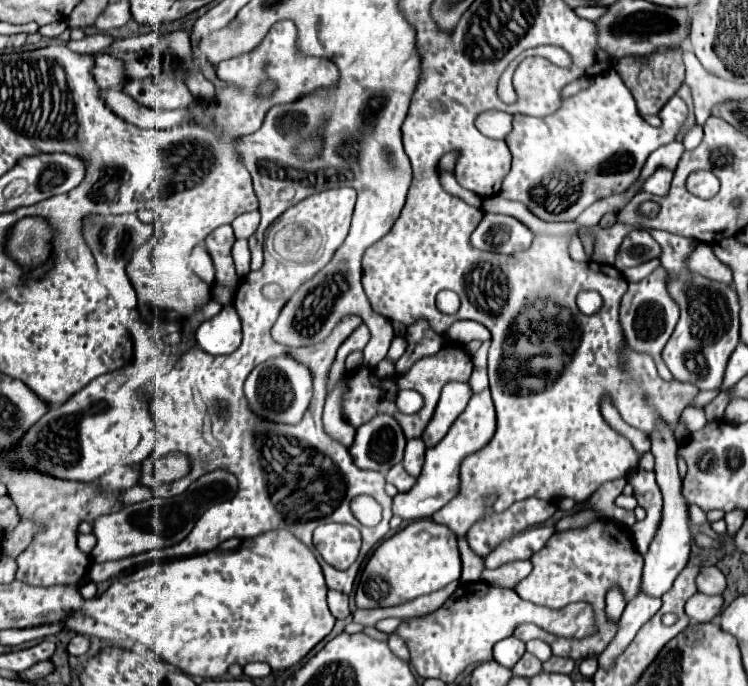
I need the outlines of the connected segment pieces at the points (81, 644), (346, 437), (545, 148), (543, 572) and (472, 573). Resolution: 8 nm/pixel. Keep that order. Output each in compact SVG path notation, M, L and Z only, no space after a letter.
M77 634L75 638L71 638L67 650L71 656L83 656L89 652L89 646L91 646L91 640L89 636L83 636L83 634Z
M347 375L343 376L336 384L334 390L327 396L322 422L327 430L327 434L331 434L333 438L341 440L341 444L345 444L347 448L353 444L355 438L355 428L345 420L341 411L341 398L343 395L342 390L346 390Z
M607 70L605 74L599 74L595 78L595 84L591 88L567 98L555 114L549 114L545 118L515 114L513 130L505 138L513 154L513 164L511 172L503 180L501 196L525 204L537 218L545 222L573 222L585 208L597 202L597 198L601 200L611 194L625 192L629 186L633 186L641 174L641 168L645 166L647 156L659 146L673 142L687 115L687 105L675 95L661 110L663 125L649 126L637 112L636 102L619 74L615 70Z
M599 520L583 530L567 530L567 532L555 532L547 544L539 550L539 558L533 558L533 572L523 578L515 592L533 604L547 606L551 610L561 610L567 604L573 602L589 602L595 608L597 614L597 638L585 638L585 640L563 640L553 634L545 634L545 630L533 626L533 624L519 624L513 632L515 638L529 642L529 640L543 640L551 646L555 656L567 656L573 660L583 660L587 656L599 656L615 638L617 624L609 622L605 612L605 594L613 584L619 584L625 588L625 598L631 600L637 592L637 586L641 582L641 570L643 570L643 558L635 550L631 532L611 522L611 530L607 522Z
M459 538L459 554L463 560L463 574L461 580L463 582L475 582L481 576L481 556L473 556L469 550L469 544L465 542L465 538Z

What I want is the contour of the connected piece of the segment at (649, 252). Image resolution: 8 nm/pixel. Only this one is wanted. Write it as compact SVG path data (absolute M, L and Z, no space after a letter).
M629 232L617 252L615 268L631 268L661 256L661 246L649 232Z

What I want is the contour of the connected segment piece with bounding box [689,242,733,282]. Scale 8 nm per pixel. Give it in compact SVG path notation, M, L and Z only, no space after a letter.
M699 242L697 248L693 250L691 254L691 260L689 260L689 268L693 272L699 272L703 276L709 276L717 282L731 282L731 274L729 274L729 268L717 260L717 256L713 254L711 246L705 244L705 242Z

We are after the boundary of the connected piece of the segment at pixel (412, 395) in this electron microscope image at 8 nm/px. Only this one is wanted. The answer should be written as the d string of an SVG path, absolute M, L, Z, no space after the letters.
M401 390L397 394L397 408L403 414L416 413L421 408L421 402L423 402L423 398L415 390Z

